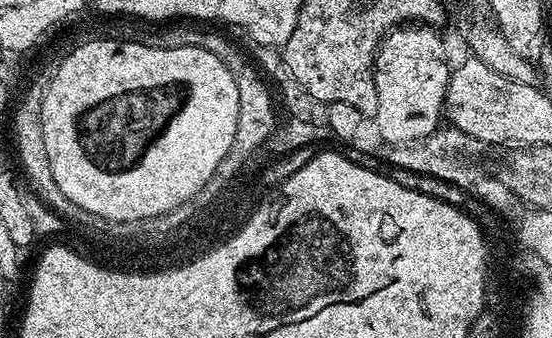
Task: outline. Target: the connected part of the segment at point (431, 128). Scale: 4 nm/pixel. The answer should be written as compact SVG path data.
M409 23L404 27L394 28L385 36L373 59L373 82L375 95L379 99L379 107L375 114L377 133L385 140L386 146L411 145L426 140L439 129L443 121L445 92L449 86L451 64L445 58L445 49L441 46L441 37L433 27L422 27L417 23Z

